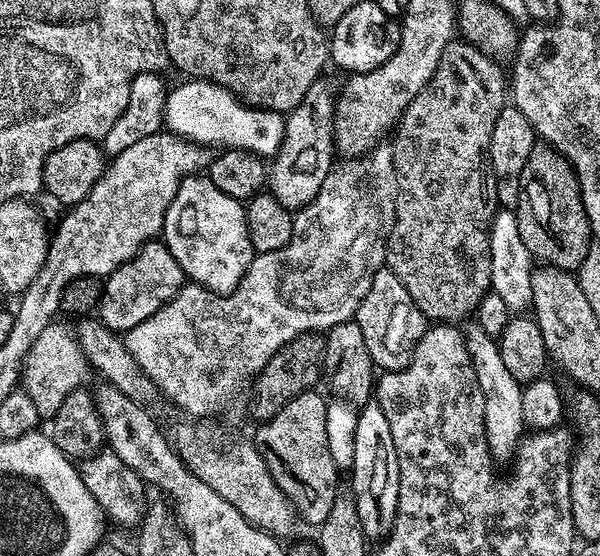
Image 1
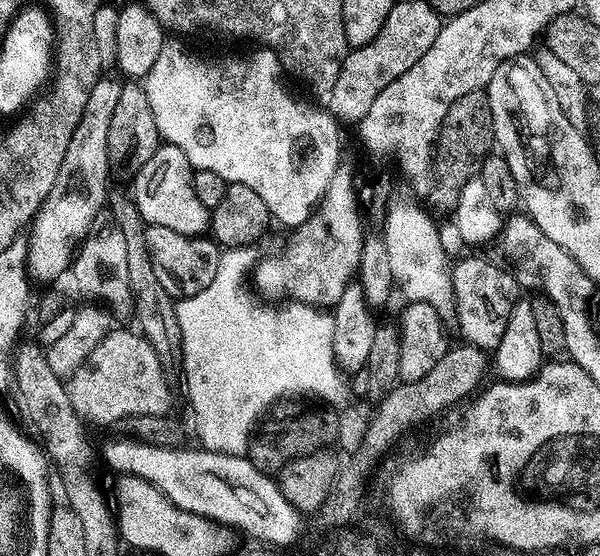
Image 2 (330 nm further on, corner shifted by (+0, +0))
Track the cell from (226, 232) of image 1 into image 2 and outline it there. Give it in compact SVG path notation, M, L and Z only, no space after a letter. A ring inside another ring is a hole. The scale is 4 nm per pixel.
M164 142L156 153L136 171L131 181L130 195L136 202L136 209L145 225L167 226L178 234L202 236L210 228L210 209L198 202L192 185L192 163L178 150L178 146Z

